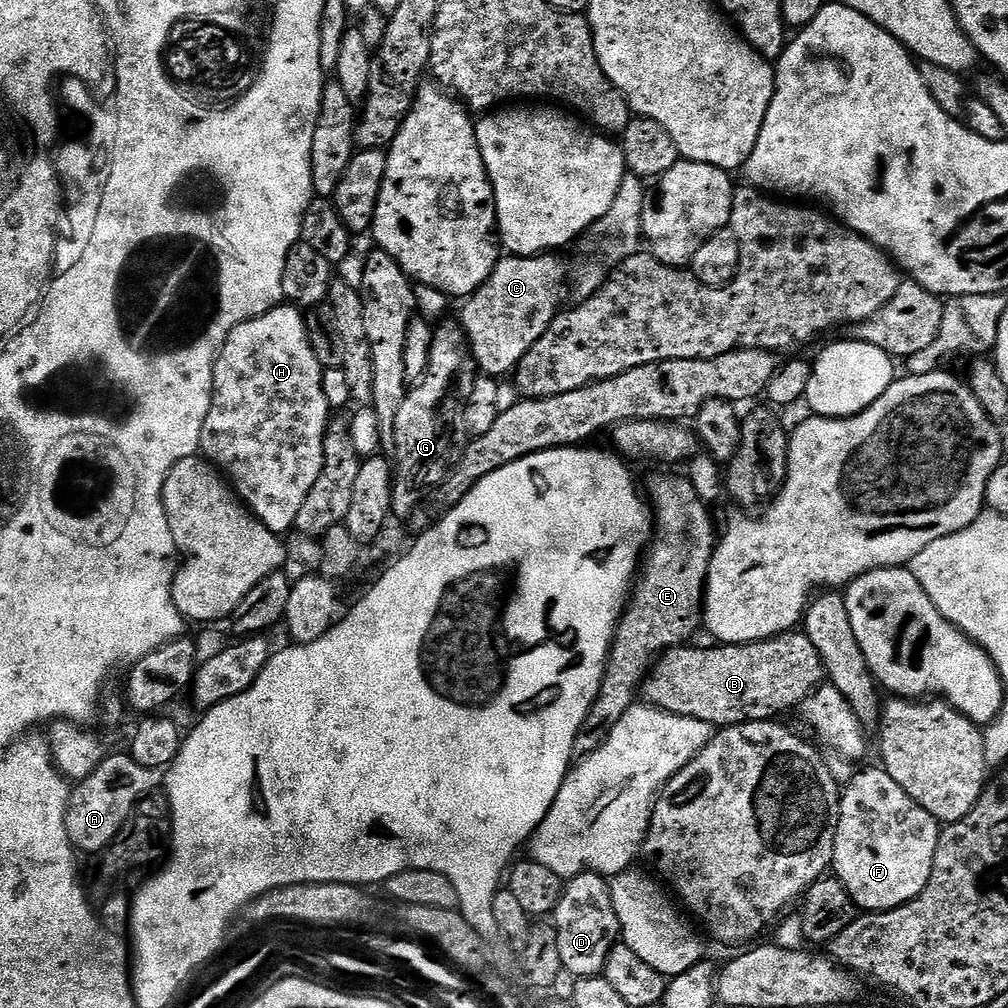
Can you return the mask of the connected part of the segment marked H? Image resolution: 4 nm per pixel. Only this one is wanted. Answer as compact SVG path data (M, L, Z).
M281 306L272 308L266 314L262 314L253 320L247 320L236 325L232 333L226 338L224 345L220 347L220 355L216 358L214 366L214 386L212 387L212 405L206 414L206 422L202 426L202 438L200 439L200 452L203 459L211 462L226 477L227 483L234 489L237 497L245 508L261 520L271 532L288 534L293 531L298 510L302 510L302 502L306 502L306 494L318 482L318 474L322 474L324 465L324 435L328 429L330 409L326 402L326 394L322 390L322 378L324 369L318 362L314 350L310 346L308 327L304 325L305 313L296 306Z

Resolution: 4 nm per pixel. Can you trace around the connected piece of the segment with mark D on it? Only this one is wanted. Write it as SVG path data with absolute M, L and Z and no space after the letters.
M580 872L564 885L554 913L558 954L565 972L577 978L603 973L610 950L621 939L618 915L611 901L609 881L597 872Z

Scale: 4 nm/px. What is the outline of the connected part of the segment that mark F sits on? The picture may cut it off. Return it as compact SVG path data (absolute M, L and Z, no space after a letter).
M875 767L854 773L852 781L843 785L831 866L836 879L846 886L857 909L864 914L889 912L920 897L922 890L926 890L926 882L930 882L930 870L934 870L934 854L942 831L939 820L922 810L883 767Z

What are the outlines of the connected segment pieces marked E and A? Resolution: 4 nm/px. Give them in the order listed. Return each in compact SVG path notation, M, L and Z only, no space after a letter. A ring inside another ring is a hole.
M687 475L680 476L652 476L648 480L646 499L654 513L654 532L650 547L642 560L642 567L638 572L638 579L628 597L628 603L616 625L616 637L612 639L612 649L608 652L608 665L604 667L602 686L598 690L598 698L594 698L594 706L586 714L586 722L578 730L572 747L573 757L577 761L586 759L606 738L610 738L610 730L618 726L622 714L630 710L637 703L641 695L644 679L648 677L653 664L669 652L671 648L687 645L688 640L702 628L702 607L704 604L704 586L708 582L708 571L718 543L717 533L712 533L712 516L709 505L701 500L694 490Z
M105 755L103 762L99 764L85 780L81 780L77 783L75 787L71 789L68 797L68 812L64 816L64 821L66 822L68 838L72 841L73 848L79 850L81 853L97 852L97 854L103 853L105 850L111 848L121 833L123 833L125 824L131 821L132 814L136 811L141 801L151 797L153 793L155 793L152 791L154 791L159 784L161 787L161 785L165 783L165 780L165 773L161 771L161 769L138 766L138 762L134 762L131 755Z

